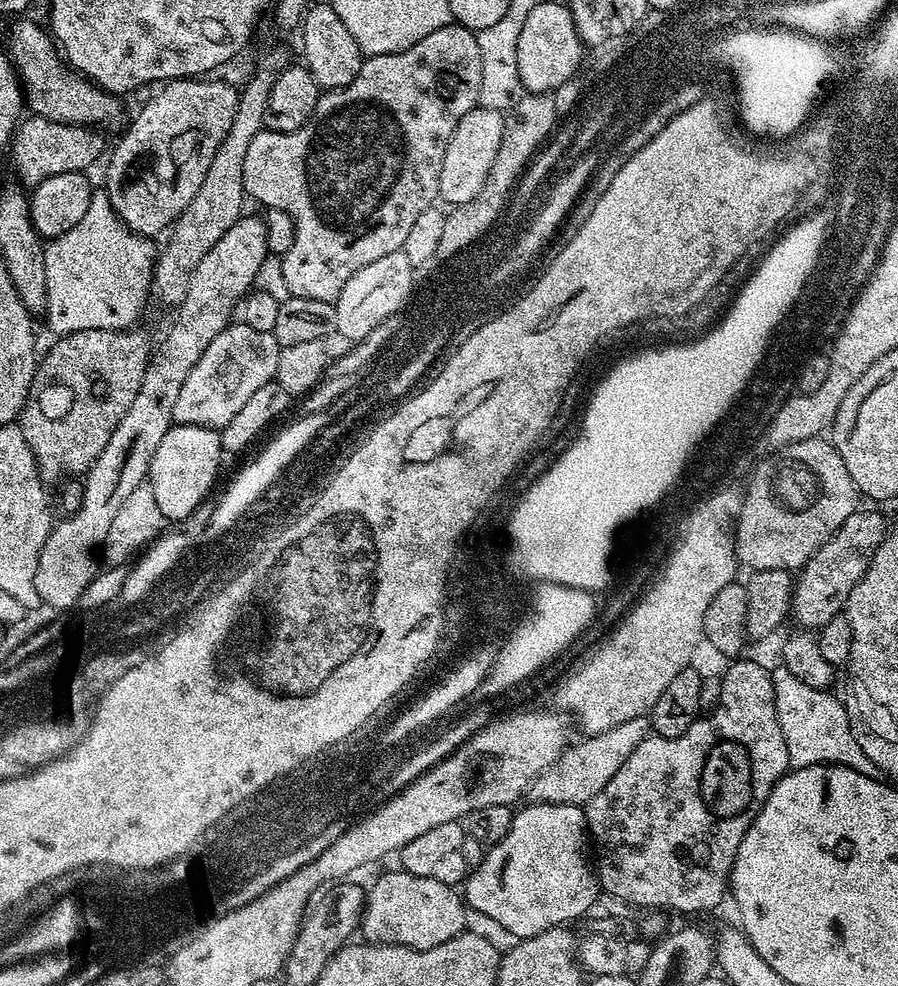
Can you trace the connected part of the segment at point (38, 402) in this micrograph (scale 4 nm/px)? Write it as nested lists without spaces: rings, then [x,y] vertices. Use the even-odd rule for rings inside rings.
[[[78,330],[69,336],[59,337],[55,341],[57,344],[45,356],[43,353],[37,363],[24,408],[20,411],[18,426],[34,454],[40,477],[45,482],[60,482],[69,474],[87,473],[98,454],[106,450],[106,442],[110,442],[110,434],[118,422],[122,422],[126,410],[130,410],[130,402],[138,398],[154,344],[148,341],[146,333],[136,331]]]

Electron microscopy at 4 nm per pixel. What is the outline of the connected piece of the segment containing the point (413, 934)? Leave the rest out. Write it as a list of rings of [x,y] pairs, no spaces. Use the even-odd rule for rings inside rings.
[[[403,870],[380,876],[369,887],[364,901],[362,936],[368,942],[401,944],[407,948],[430,950],[465,931],[470,917],[466,901],[453,885],[418,878]]]

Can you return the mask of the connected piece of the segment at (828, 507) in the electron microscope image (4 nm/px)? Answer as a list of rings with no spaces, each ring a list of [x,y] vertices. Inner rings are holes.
[[[824,438],[795,440],[783,450],[772,454],[769,460],[762,461],[753,470],[752,477],[747,477],[734,537],[737,561],[743,567],[745,564],[752,572],[792,572],[803,568],[804,563],[840,529],[842,522],[858,511],[856,500],[856,484],[850,478],[850,470],[846,470],[846,462],[842,462],[835,446]]]

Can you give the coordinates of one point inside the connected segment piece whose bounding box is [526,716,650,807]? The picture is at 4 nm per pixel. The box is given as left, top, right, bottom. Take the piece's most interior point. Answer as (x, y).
(581, 771)

